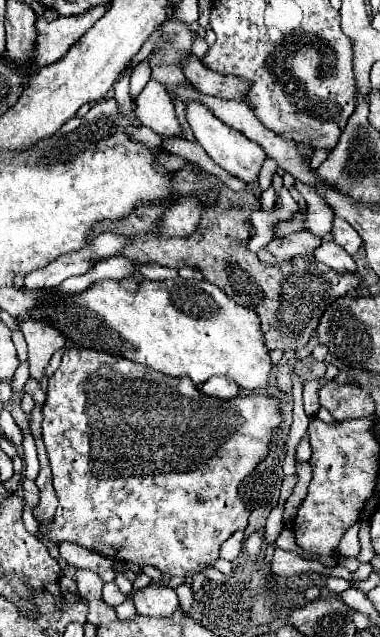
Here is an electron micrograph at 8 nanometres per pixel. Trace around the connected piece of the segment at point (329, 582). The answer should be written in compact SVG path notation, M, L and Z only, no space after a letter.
M328 577L328 579L326 579L326 587L328 587L332 593L338 595L338 593L342 593L342 591L352 589L354 583L348 581L348 579L340 579L340 577Z

